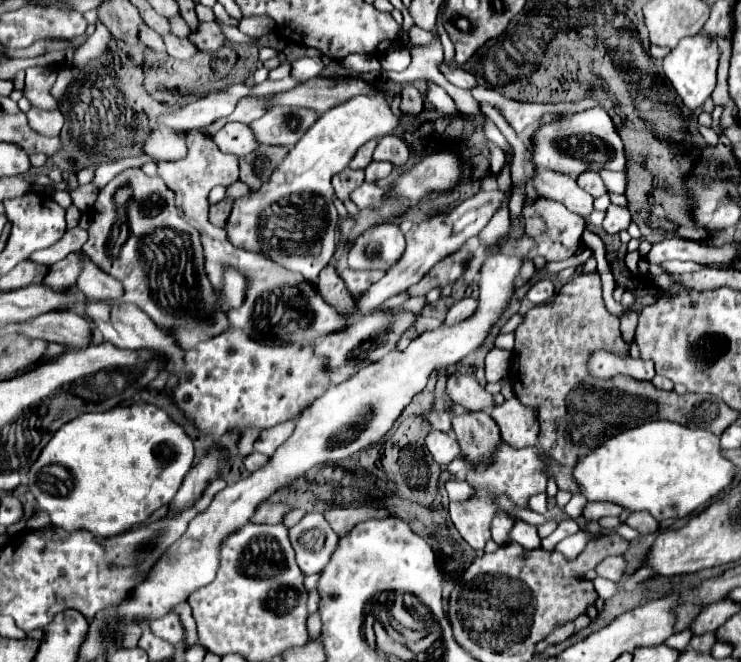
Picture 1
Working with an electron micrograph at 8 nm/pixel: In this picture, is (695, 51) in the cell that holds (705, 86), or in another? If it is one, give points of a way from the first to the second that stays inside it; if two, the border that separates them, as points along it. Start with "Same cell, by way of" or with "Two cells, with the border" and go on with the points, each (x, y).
Same cell, by way of (701, 82)

